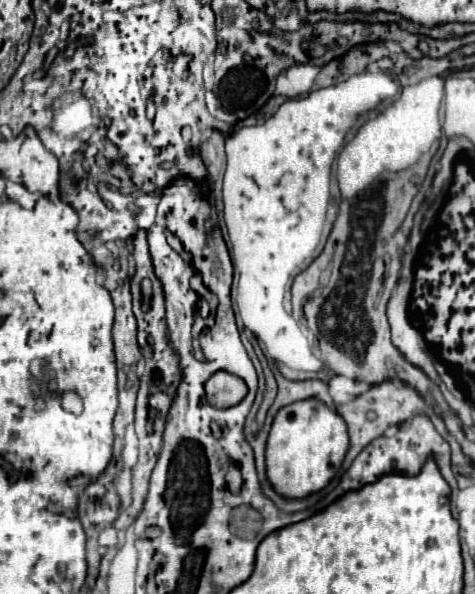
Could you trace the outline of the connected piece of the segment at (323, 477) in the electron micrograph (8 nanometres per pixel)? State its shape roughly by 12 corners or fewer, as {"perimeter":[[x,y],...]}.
{"perimeter":[[317,400],[273,420],[267,478],[285,498],[323,490],[349,448]]}

